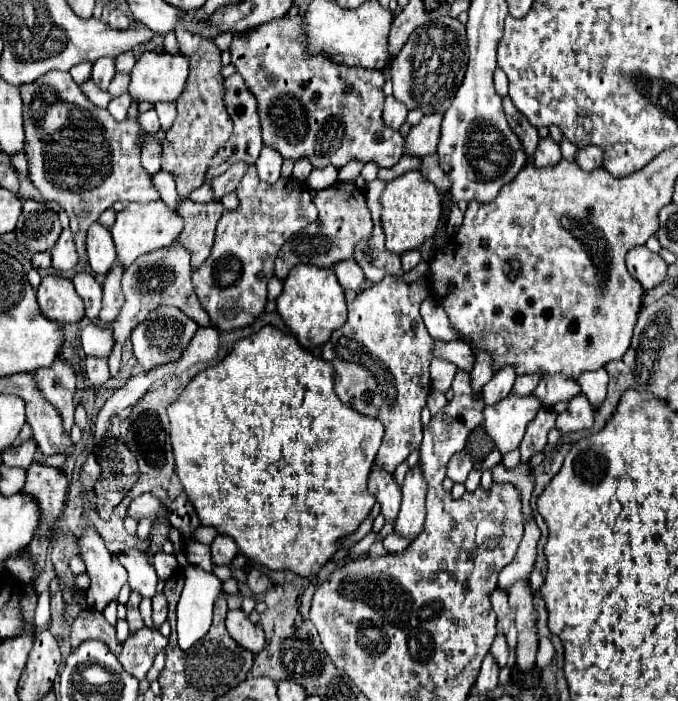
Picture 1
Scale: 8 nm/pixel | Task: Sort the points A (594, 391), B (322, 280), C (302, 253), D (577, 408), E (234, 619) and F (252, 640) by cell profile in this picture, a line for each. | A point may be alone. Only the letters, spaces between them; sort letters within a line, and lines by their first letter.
A
B
C
D
E F

